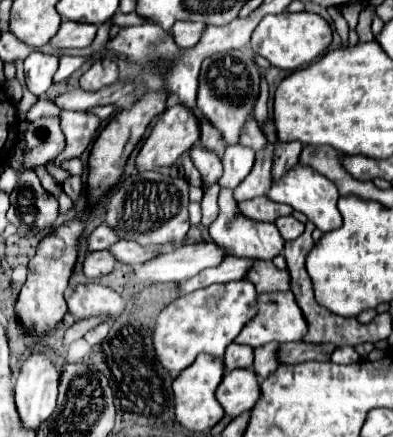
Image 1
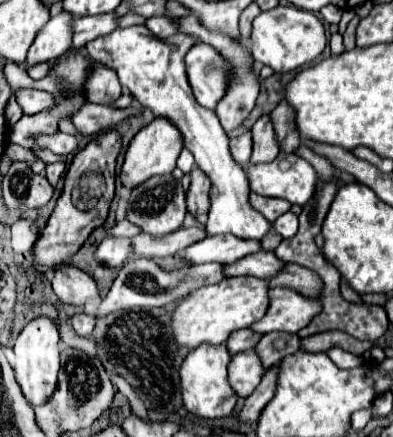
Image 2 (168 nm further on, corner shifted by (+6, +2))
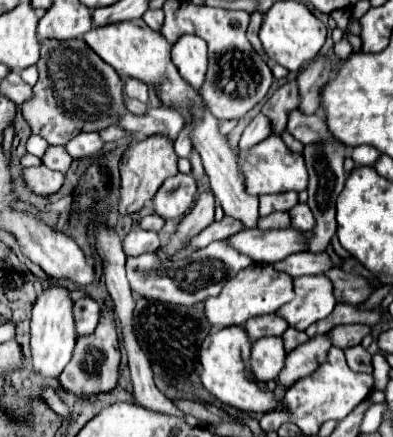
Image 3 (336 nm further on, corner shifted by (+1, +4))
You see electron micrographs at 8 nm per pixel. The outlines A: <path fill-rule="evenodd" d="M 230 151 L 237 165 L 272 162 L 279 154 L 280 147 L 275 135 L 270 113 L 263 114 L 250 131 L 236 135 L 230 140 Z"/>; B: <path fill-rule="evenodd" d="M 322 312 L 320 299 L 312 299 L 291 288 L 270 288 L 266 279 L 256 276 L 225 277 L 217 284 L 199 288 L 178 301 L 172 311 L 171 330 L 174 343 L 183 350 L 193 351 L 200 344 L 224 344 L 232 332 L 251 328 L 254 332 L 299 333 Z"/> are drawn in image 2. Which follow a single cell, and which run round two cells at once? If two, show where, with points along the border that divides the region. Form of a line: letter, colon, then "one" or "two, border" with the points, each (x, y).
A: two, border (250, 130), (252, 149), (248, 159), (249, 162)
B: two, border (270, 288), (266, 312), (250, 327)

